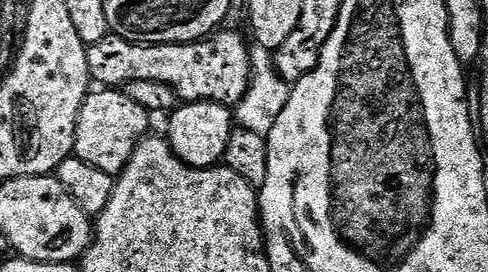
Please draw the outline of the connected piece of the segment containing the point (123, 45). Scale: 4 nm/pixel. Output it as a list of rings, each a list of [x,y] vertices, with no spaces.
[[[220,30],[197,43],[130,43],[118,35],[108,34],[108,39],[87,47],[87,65],[92,80],[107,89],[119,89],[133,81],[157,81],[160,88],[172,87],[183,103],[238,104],[246,93],[253,75],[253,59],[247,56],[247,43],[235,31]]]

